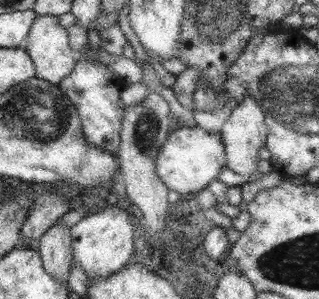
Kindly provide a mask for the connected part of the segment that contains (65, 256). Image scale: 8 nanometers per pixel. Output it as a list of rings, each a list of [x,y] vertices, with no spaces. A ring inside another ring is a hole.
[[[56,221],[42,237],[38,238],[39,257],[44,270],[58,282],[64,283],[68,278],[68,270],[73,263],[72,237],[70,228]]]

